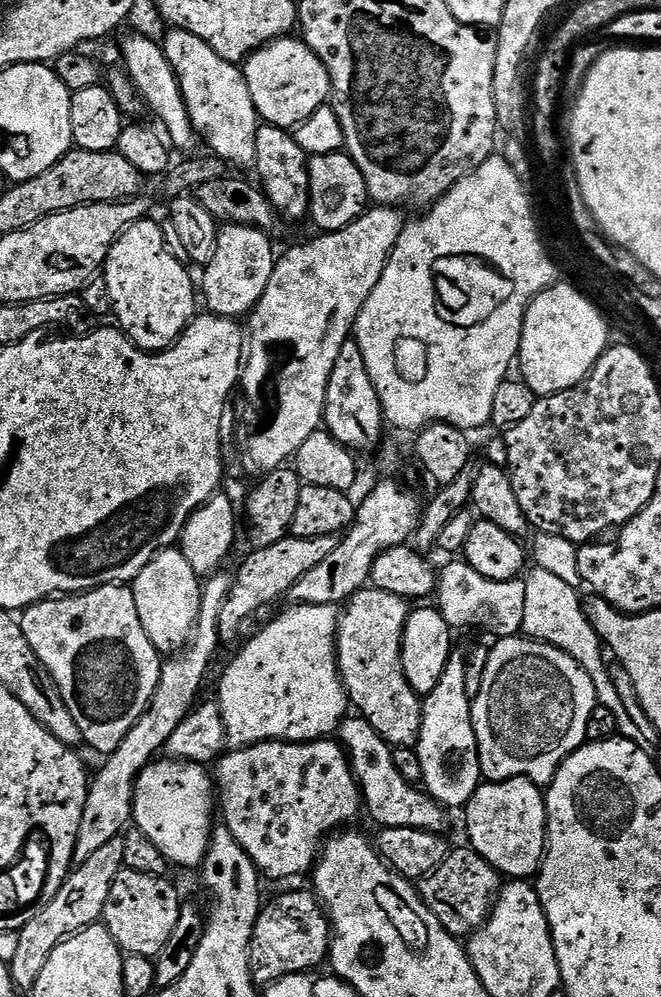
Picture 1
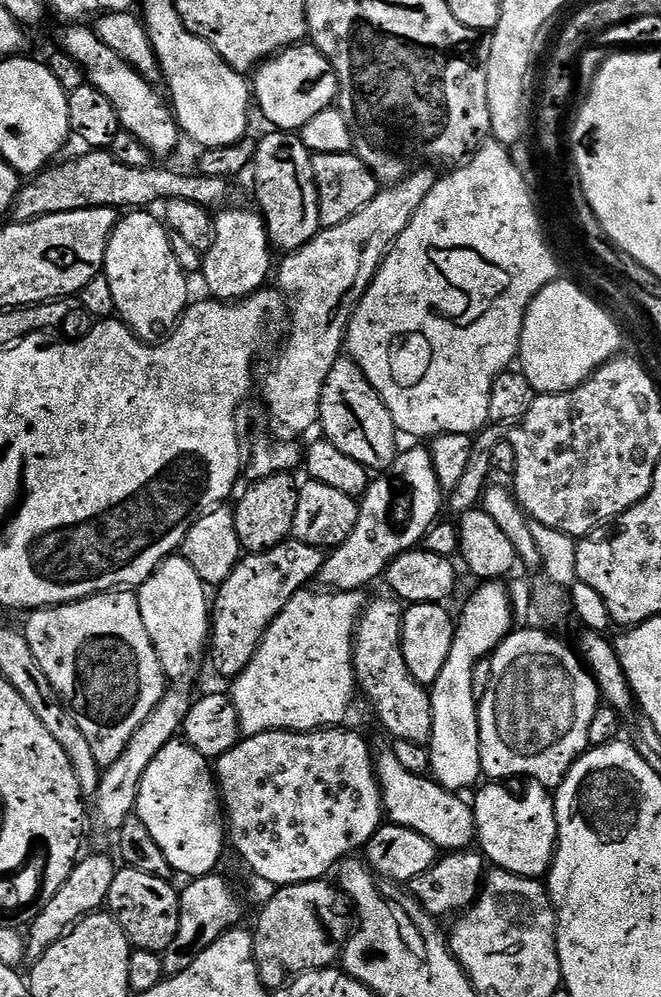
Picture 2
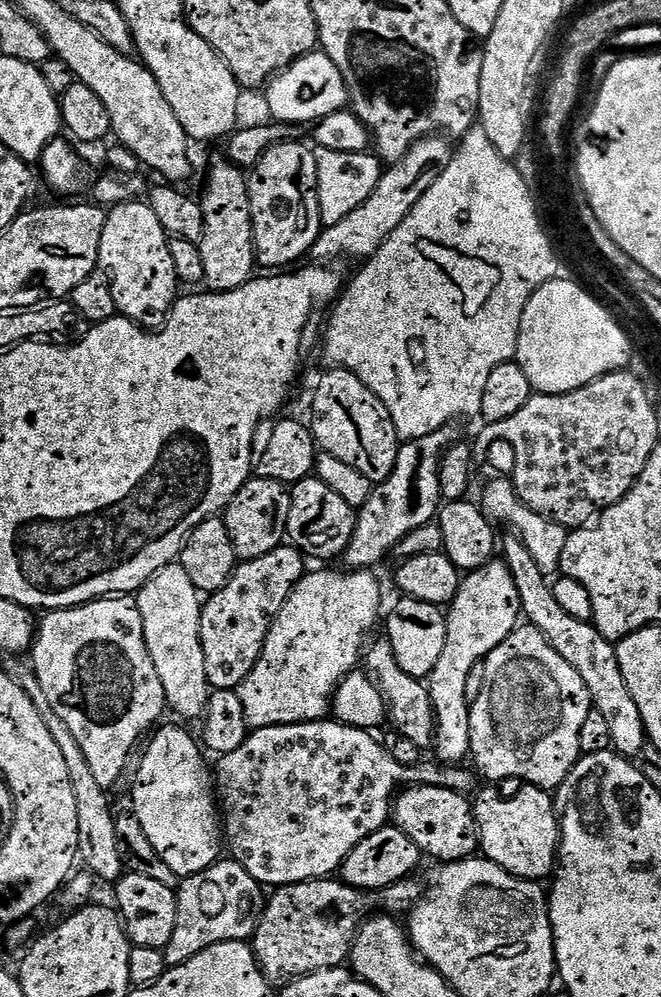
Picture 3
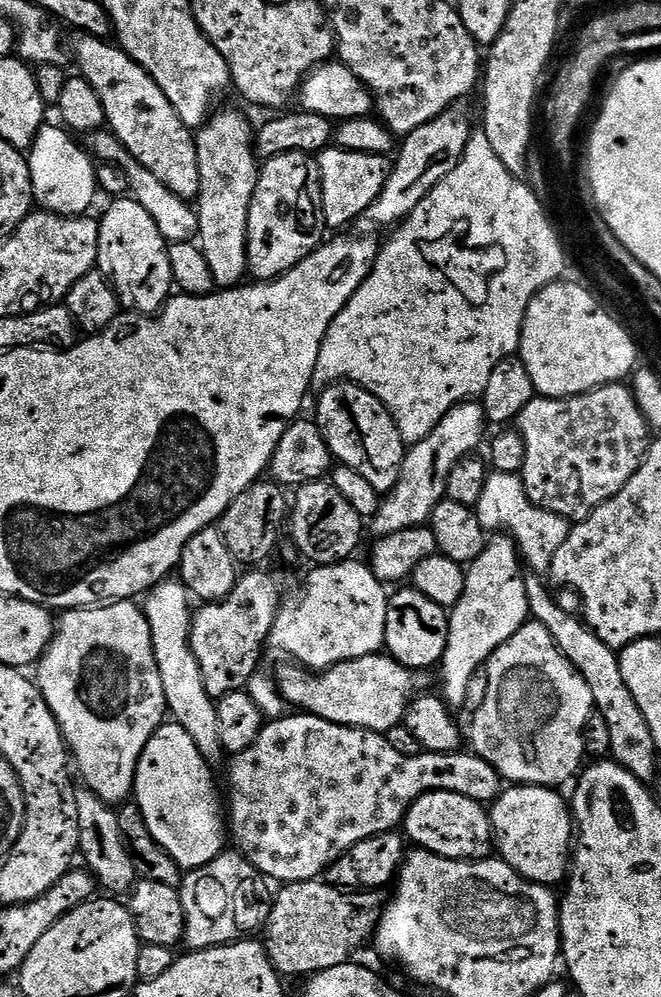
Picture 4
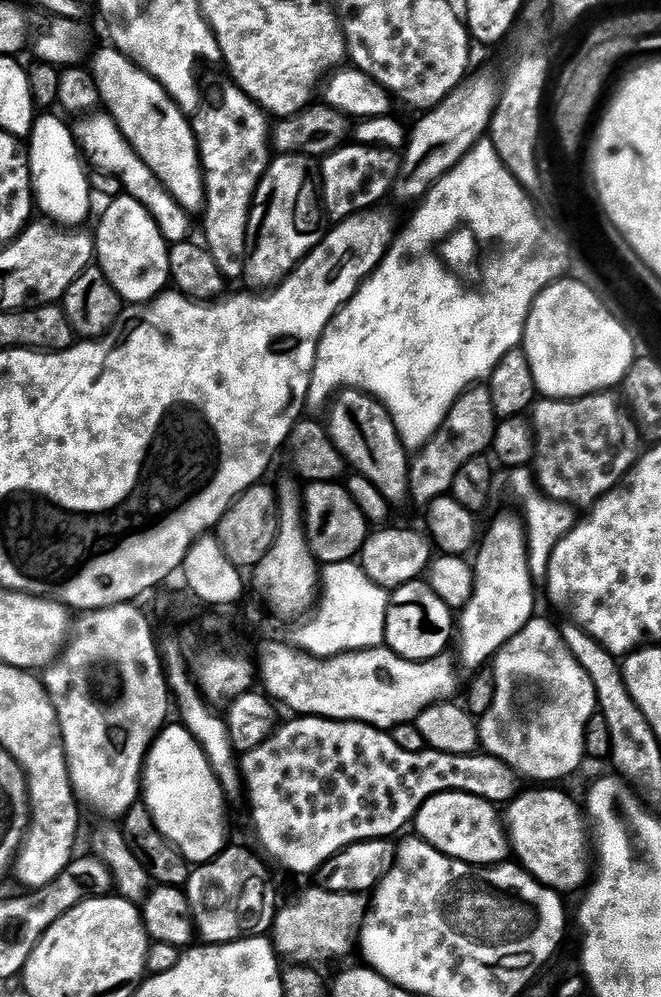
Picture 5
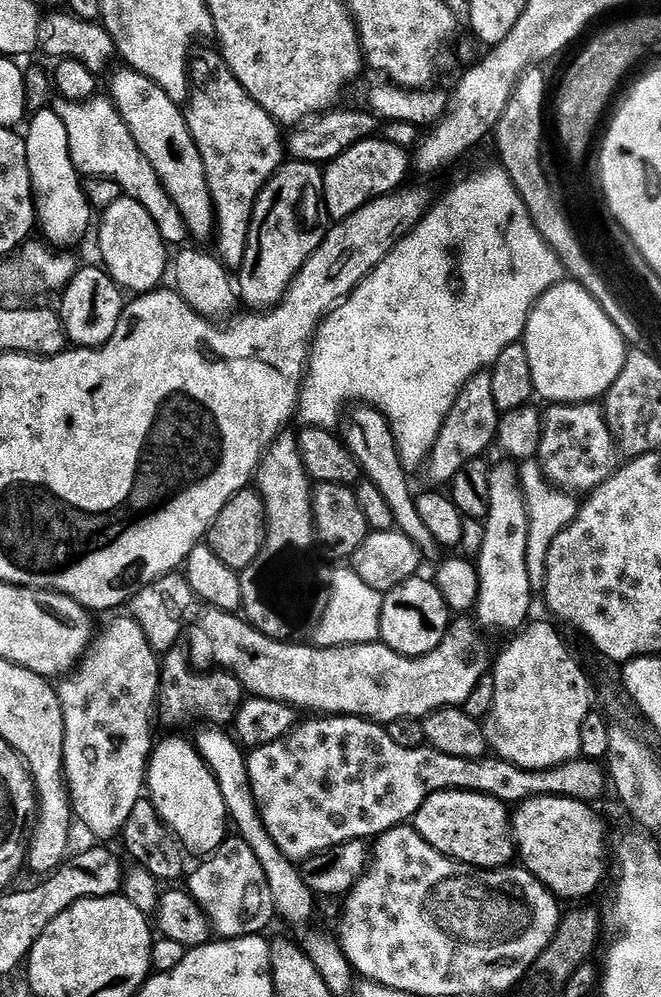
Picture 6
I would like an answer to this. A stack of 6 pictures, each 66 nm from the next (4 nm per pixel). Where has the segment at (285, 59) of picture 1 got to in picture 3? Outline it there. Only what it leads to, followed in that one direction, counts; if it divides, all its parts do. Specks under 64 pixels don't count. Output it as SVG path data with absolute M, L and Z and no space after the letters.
M320 50L301 56L287 71L277 75L267 85L267 92L271 119L281 124L312 126L330 114L345 111L350 104L348 85L344 83L338 66L334 66L334 62L330 62L330 58Z

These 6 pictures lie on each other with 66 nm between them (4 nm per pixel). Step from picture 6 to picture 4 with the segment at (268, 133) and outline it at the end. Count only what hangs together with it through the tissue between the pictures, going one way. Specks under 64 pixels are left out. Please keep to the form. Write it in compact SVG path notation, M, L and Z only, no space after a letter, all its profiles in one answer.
M220 112L215 116L216 113L194 136L200 171L200 195L194 207L200 219L200 249L206 254L206 262L210 262L216 284L227 290L237 287L249 275L248 215L262 164L256 154L254 124L252 128L240 112Z

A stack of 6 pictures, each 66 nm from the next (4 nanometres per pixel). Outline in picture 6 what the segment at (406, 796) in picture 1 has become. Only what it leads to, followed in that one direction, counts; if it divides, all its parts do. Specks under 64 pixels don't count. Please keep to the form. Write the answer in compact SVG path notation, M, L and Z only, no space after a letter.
M435 792L422 802L414 817L416 833L434 850L471 868L499 870L514 860L514 837L509 805L481 792Z

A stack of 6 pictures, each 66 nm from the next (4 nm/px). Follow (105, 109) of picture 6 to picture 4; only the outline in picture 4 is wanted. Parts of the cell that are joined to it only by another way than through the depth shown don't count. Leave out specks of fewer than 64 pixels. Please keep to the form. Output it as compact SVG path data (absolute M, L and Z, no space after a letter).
M97 131L91 140L93 146L96 147L94 156L97 161L108 166L123 168L124 173L128 176L131 195L144 207L146 214L150 214L150 218L154 218L164 240L167 240L169 244L177 244L197 239L200 231L200 219L196 217L195 207L189 201L183 200L181 196L175 196L162 182L158 182L158 178L154 178L154 174L150 174L150 170L146 170L133 156L128 154L127 150L121 146L120 140L117 136L113 136L111 131Z

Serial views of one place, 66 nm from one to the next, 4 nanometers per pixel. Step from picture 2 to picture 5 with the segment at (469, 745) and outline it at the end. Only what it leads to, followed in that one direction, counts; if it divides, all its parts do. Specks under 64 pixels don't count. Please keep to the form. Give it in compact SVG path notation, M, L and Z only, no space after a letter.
M517 516L498 517L475 553L474 594L458 616L459 631L464 631L464 660L472 670L483 669L507 640L534 619L536 588L528 565L528 533L525 521Z

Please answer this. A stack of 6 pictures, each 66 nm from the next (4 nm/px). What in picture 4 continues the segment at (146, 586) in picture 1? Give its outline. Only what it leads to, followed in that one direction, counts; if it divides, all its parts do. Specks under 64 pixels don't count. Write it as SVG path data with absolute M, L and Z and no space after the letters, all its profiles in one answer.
M168 578L151 589L147 593L146 599L148 601L143 601L142 607L150 626L152 649L162 678L162 690L167 711L170 713L171 719L190 734L194 745L208 763L216 766L220 756L222 757L220 727L218 726L216 704L213 697L206 694L204 675L200 669L200 657L196 655L192 641L194 608L193 605L188 605L190 593L179 579Z

